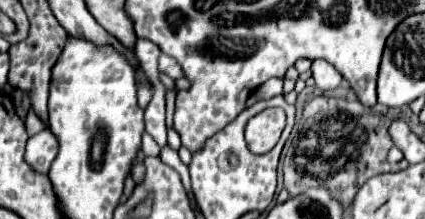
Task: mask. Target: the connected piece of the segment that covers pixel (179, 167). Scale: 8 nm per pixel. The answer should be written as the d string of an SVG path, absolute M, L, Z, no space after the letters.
M165 145L165 147L161 147L161 159L163 159L163 163L167 163L169 167L173 167L179 175L181 175L181 181L183 181L183 185L185 185L185 189L187 189L187 193L189 193L189 199L191 199L191 181L189 181L189 169L187 169L187 165L179 159L179 155L177 155L177 151L175 149L171 149L169 145Z

